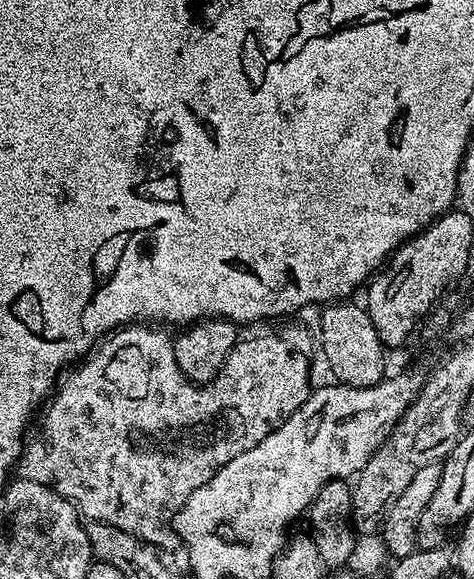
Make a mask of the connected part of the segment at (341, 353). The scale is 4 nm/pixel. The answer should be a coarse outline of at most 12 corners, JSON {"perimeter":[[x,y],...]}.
{"perimeter":[[360,303],[321,312],[319,350],[332,379],[366,388],[387,375]]}

